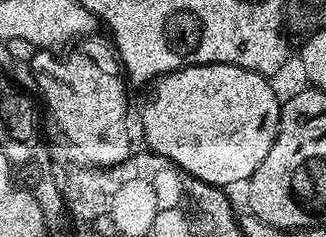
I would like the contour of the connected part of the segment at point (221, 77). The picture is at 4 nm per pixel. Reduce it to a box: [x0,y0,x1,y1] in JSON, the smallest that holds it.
[141,63,282,189]

